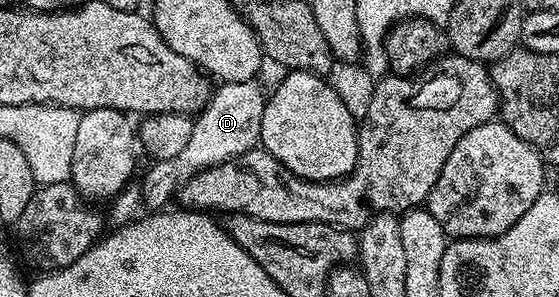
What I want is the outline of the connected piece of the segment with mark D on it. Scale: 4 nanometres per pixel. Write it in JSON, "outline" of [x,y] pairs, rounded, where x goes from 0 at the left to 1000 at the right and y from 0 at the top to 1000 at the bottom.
{"outline":[[[456,269],[433,279],[399,279],[381,310],[377,337],[358,370],[343,411],[340,468],[311,535],[274,539],[272,559],[250,609],[252,684],[259,707],[286,710],[301,673],[313,667],[322,636],[347,586],[419,535],[444,502],[460,498],[465,418],[476,337],[474,303],[465,303]]]}

